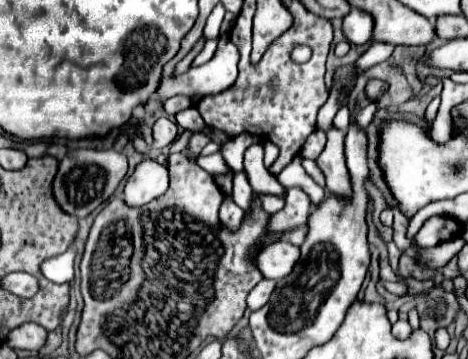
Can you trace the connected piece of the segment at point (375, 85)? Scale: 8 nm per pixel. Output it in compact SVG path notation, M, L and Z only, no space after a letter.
M369 80L367 86L365 86L365 96L371 102L377 102L387 90L389 90L389 84L387 82L383 82L383 80Z

